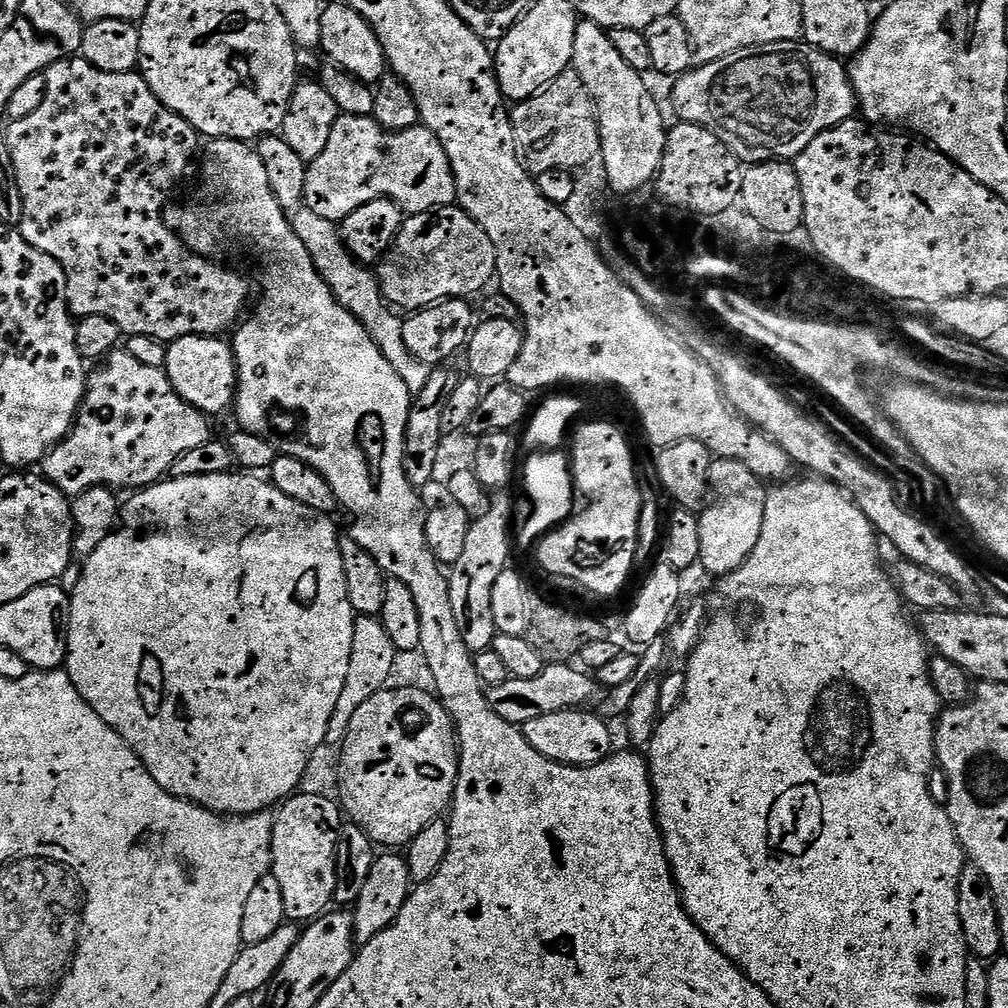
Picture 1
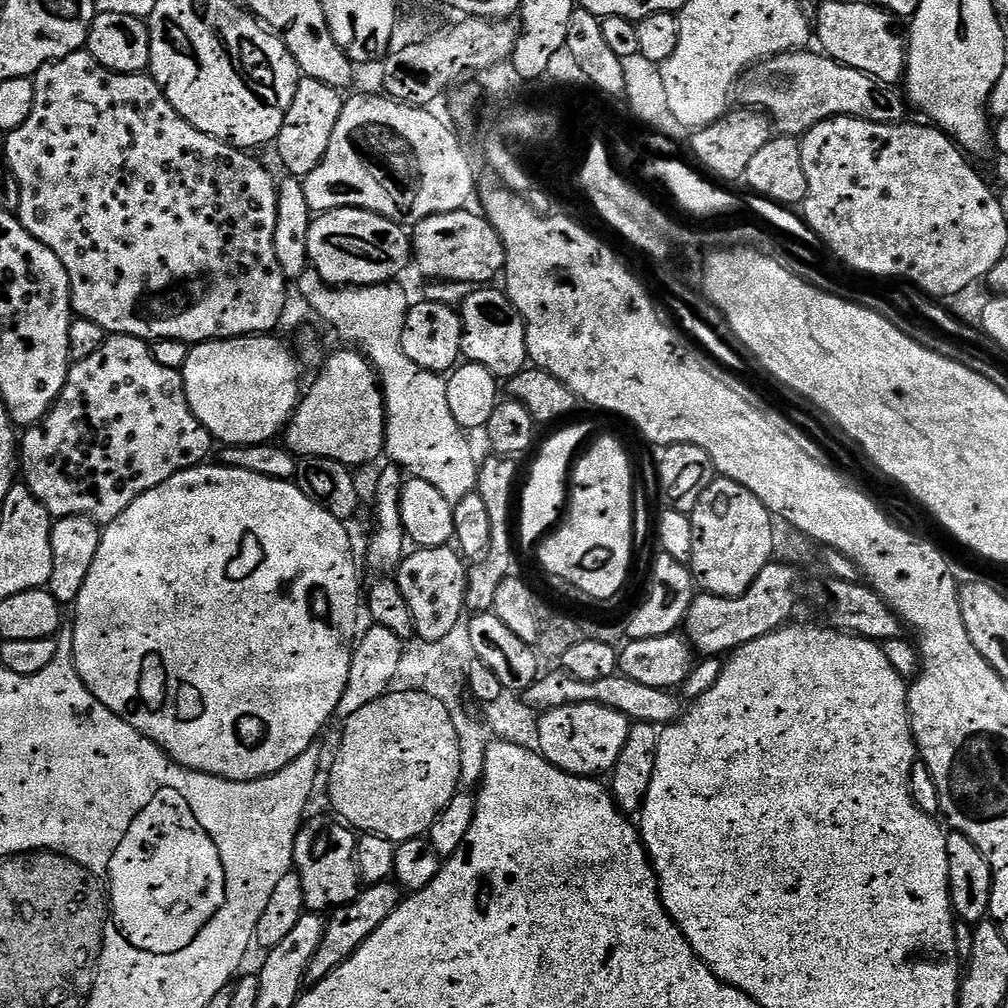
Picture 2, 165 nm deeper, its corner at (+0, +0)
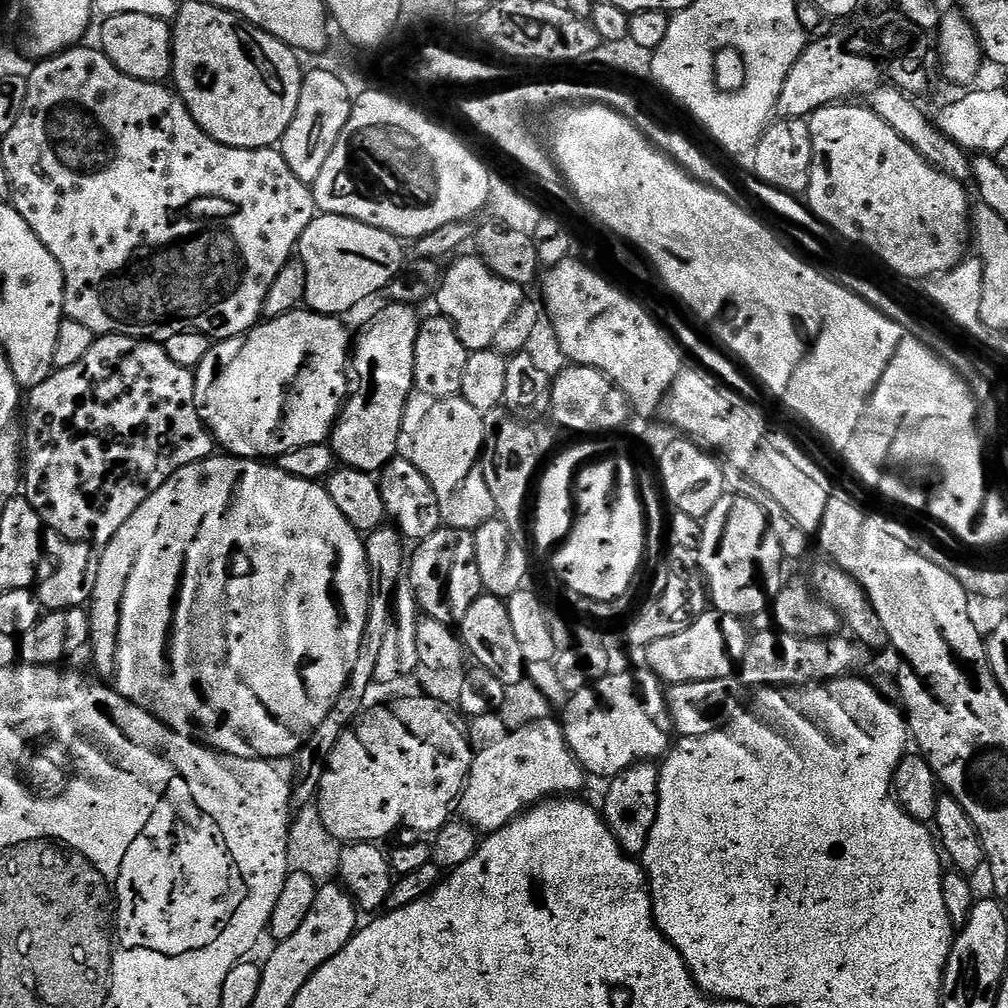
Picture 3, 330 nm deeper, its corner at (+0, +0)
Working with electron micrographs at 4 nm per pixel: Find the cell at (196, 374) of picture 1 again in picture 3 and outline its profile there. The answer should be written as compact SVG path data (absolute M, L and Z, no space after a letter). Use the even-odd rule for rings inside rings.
M297 310L273 320L265 319L245 335L235 336L229 340L215 341L206 354L206 358L202 358L202 362L194 370L198 418L202 418L204 427L212 433L213 441L219 447L221 444L224 447L221 449L225 453L241 456L244 460L278 458L282 454L293 452L302 446L325 443L331 437L332 430L336 426L336 420L340 416L340 411L344 409L344 402L350 395L350 344L348 348L348 328L343 324L344 322L343 319L334 316L323 316L321 312Z

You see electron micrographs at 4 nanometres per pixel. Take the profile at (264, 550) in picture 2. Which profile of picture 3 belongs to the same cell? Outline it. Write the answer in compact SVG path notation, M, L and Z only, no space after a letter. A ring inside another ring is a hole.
M213 454L206 460L199 460L190 466L182 466L182 470L178 470L167 482L158 486L158 490L154 490L154 494L150 494L150 498L146 498L146 502L142 502L142 506L138 506L138 510L134 510L134 514L130 514L130 518L122 526L122 530L118 530L118 534L114 534L114 538L110 538L110 542L103 545L101 552L104 553L101 556L99 553L98 563L94 568L96 585L90 605L92 617L90 653L92 652L93 658L96 659L96 668L101 672L99 675L101 677L109 676L112 679L109 680L111 687L116 689L118 695L134 702L134 706L146 710L154 718L158 718L170 730L191 740L197 740L199 744L205 744L207 748L213 748L216 752L225 752L238 758L258 758L259 760L286 760L295 757L300 748L314 734L315 728L322 726L322 722L330 714L330 710L335 706L335 700L342 694L342 690L350 678L354 662L358 659L363 630L366 629L368 603L371 598L371 576L364 547L365 537L357 532L356 527L342 514L342 510L338 510L338 506L334 506L334 498L330 498L328 489L323 483L306 478L294 478L294 474L282 470L272 462L261 462L259 459L244 460L241 456L231 454Z

